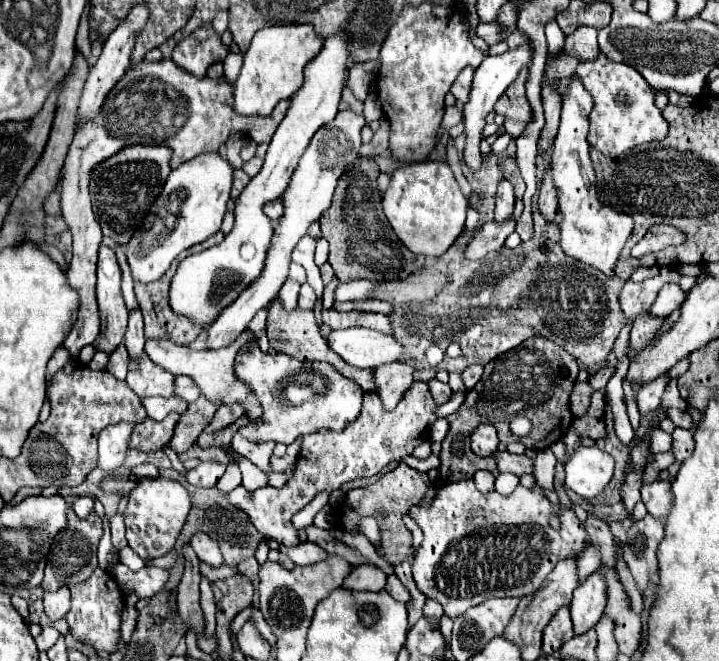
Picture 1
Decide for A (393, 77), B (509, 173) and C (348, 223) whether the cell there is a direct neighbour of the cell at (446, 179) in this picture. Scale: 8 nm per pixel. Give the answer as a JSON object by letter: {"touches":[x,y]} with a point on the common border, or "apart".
{"A":{"touches":[420,161]},"B":"apart","C":{"touches":[394,231]}}

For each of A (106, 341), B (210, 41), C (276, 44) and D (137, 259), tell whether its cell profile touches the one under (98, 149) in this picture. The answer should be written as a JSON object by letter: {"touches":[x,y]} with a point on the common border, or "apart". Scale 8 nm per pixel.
{"A":{"touches":[95,295]},"B":{"touches":[186,70]},"C":{"touches":[251,115]},"D":{"touches":[194,156]}}

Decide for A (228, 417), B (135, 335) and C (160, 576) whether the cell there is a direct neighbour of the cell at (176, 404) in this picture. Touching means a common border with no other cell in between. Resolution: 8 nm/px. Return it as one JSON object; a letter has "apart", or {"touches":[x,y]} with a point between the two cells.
{"A":"apart","B":"apart","C":"apart"}

